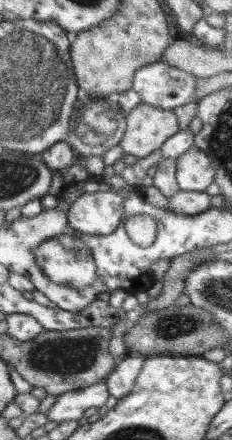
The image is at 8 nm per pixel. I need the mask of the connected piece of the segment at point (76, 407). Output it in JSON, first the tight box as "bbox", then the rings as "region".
{"bbox":[46,382,109,422],"region":[[[100,382],[98,384],[74,389],[56,396],[55,403],[46,412],[49,422],[78,421],[88,409],[100,409],[109,400],[107,386]]]}

